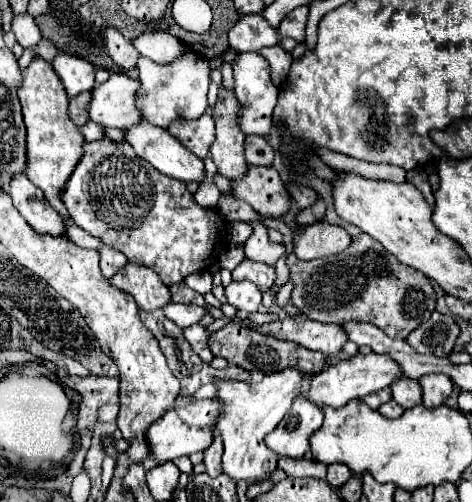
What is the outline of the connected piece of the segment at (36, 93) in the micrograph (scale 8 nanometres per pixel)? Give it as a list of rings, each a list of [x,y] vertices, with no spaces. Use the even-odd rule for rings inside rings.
[[[37,58],[23,70],[23,84],[19,86],[19,98],[23,106],[23,120],[27,128],[27,178],[37,184],[47,196],[49,204],[69,220],[69,212],[61,200],[61,192],[75,170],[77,162],[83,156],[83,136],[79,128],[67,116],[67,94],[63,82],[53,72],[51,64],[43,58]]]

